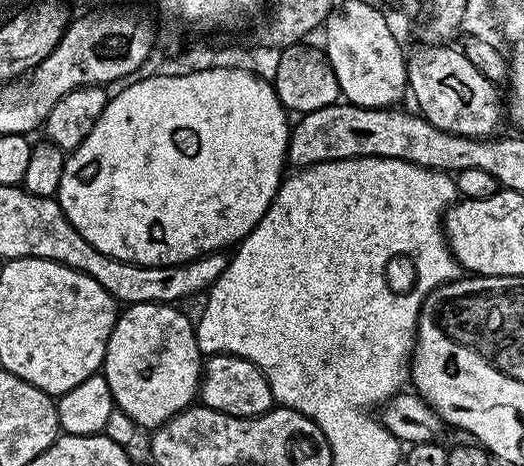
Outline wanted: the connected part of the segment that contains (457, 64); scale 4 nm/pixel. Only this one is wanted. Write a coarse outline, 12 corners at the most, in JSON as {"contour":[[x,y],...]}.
{"contour":[[463,49],[407,55],[415,109],[458,136],[495,135],[502,94]]}

